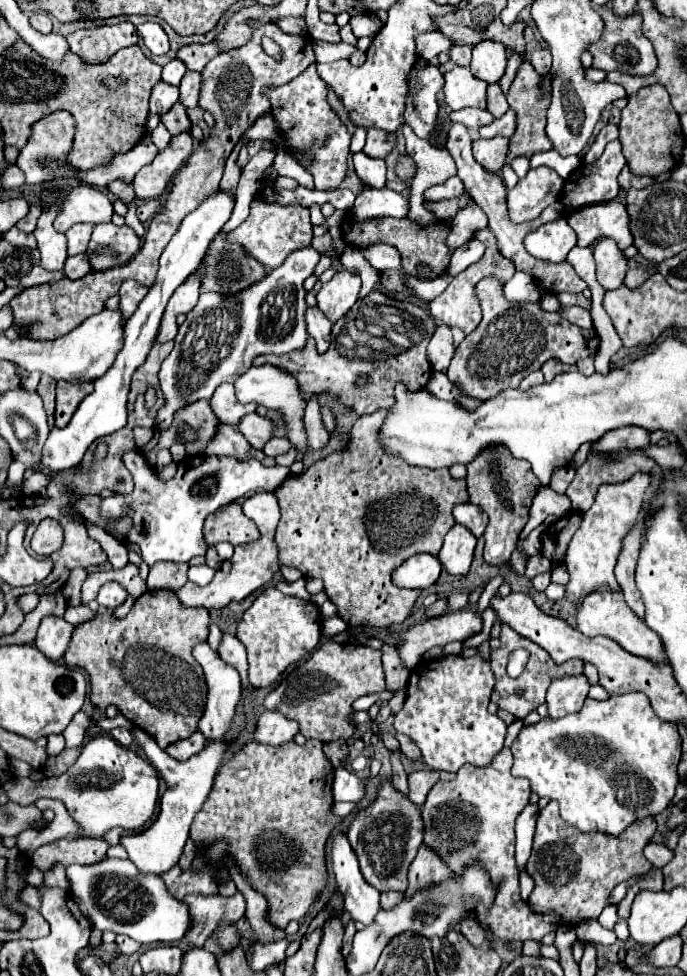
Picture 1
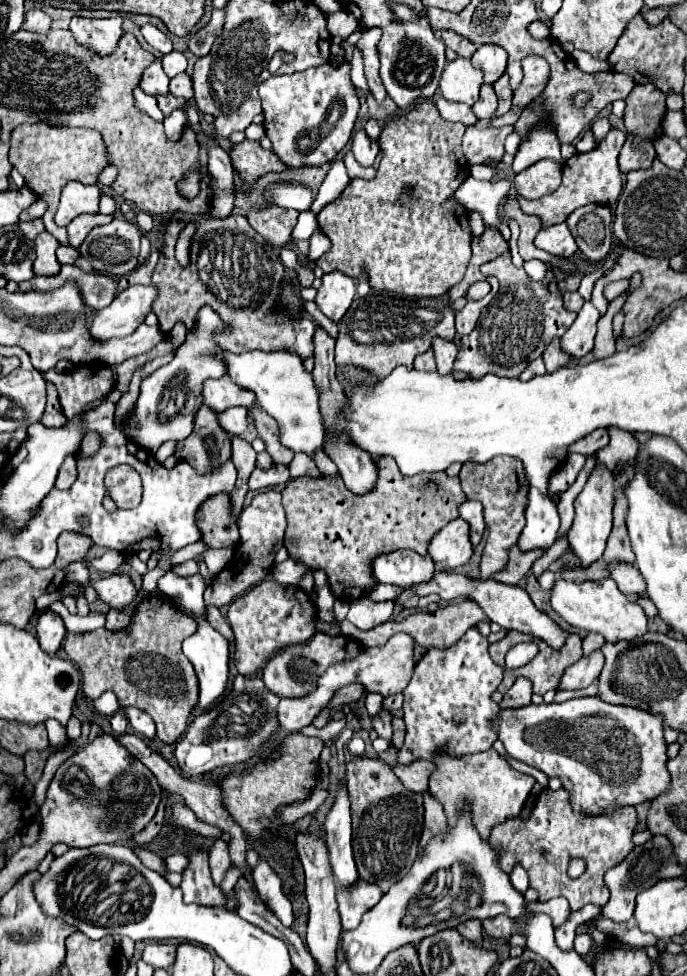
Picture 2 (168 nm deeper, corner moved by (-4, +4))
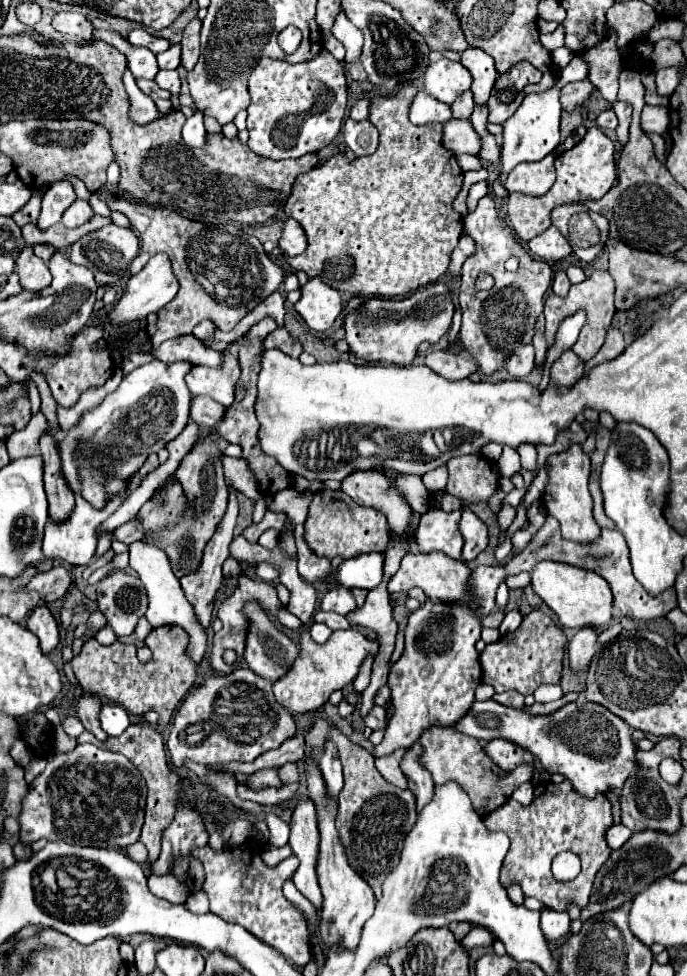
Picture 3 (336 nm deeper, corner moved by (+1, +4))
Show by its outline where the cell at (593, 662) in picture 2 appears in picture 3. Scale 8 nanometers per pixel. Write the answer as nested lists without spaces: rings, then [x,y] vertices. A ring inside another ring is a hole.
[[[593,628],[577,630],[567,648],[569,648],[571,670],[575,674],[577,672],[587,672],[587,668],[591,664],[591,658],[597,652],[597,634],[593,632]]]

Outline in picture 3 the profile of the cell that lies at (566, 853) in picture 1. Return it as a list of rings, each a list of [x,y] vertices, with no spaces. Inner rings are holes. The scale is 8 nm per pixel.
[[[543,780],[535,784],[533,802],[529,806],[509,800],[499,810],[487,814],[483,822],[491,832],[503,830],[511,840],[511,848],[501,868],[503,886],[517,882],[521,884],[525,896],[535,896],[547,908],[557,912],[565,912],[571,902],[575,902],[579,908],[587,906],[595,874],[613,852],[605,840],[605,832],[613,826],[611,802],[603,794],[587,800],[579,796],[567,780],[561,784]],[[563,850],[575,852],[583,864],[581,874],[569,882],[557,882],[551,874],[551,860]]]

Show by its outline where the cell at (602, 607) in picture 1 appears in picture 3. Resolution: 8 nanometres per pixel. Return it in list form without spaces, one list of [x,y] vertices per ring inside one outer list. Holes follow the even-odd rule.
[[[545,560],[539,562],[539,566],[535,566],[535,570],[531,572],[531,586],[533,592],[539,594],[543,602],[557,614],[559,624],[563,628],[579,630],[583,626],[591,626],[597,630],[599,626],[605,626],[613,620],[611,588],[607,586],[605,578],[601,578],[591,570]]]

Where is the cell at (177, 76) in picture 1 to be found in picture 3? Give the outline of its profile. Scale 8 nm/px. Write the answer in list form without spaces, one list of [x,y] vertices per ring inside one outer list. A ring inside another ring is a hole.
[[[173,44],[169,50],[157,56],[161,70],[175,70],[181,64],[181,44]]]

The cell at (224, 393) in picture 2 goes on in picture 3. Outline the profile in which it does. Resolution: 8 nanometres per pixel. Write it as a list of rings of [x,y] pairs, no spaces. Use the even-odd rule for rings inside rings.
[[[225,352],[225,362],[221,368],[193,366],[185,376],[185,382],[193,396],[209,396],[223,406],[231,406],[235,400],[235,386],[239,382],[239,362],[237,356]]]

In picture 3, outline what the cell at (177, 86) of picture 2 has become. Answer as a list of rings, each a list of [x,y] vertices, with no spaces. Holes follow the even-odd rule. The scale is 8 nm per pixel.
[[[159,70],[159,74],[155,76],[155,82],[159,84],[159,88],[169,90],[173,98],[177,98],[181,92],[181,80],[179,80],[177,70]]]

